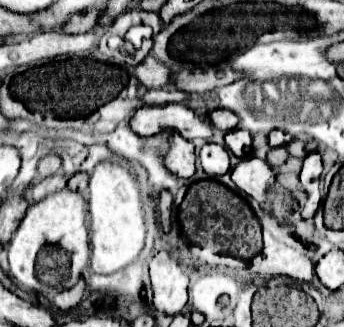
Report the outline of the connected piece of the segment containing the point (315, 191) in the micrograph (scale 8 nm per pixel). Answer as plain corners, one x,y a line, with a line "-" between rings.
312,152
304,158
304,166
300,172
300,182
308,194
308,200
302,208
302,218
314,218
320,206
320,174
322,174
322,158
318,152

